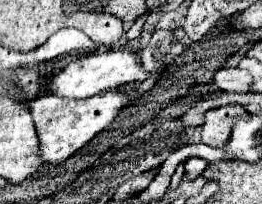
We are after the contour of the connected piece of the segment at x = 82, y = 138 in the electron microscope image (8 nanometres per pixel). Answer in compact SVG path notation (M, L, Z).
M122 88L108 90L106 94L96 94L94 98L86 100L64 100L50 94L32 100L30 114L40 140L40 158L48 166L62 164L66 158L70 158L74 152L86 146L98 132L108 128L112 120L122 112L122 108L126 108L128 104L130 96Z

